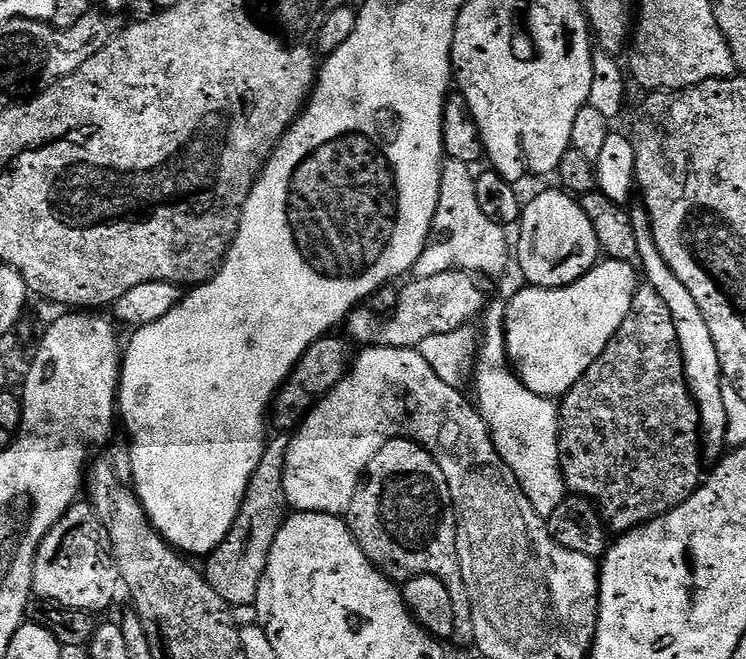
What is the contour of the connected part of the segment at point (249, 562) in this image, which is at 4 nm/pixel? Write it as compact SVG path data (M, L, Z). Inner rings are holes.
M273 435L267 441L262 462L258 462L258 470L252 475L248 493L230 534L226 534L224 541L213 550L211 556L207 557L208 585L216 591L218 598L222 598L233 609L239 610L247 604L248 607L255 605L258 582L262 582L266 562L274 546L274 538L285 522L288 508L288 499L284 493L284 467L287 453L288 440L283 435Z

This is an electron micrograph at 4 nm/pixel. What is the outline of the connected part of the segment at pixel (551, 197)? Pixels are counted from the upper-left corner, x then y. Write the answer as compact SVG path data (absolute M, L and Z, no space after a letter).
M548 190L538 195L529 205L521 211L521 219L518 225L518 248L514 254L518 256L518 264L525 280L535 288L564 288L573 284L578 278L585 276L599 261L601 250L594 233L594 226L585 214L583 205L572 195L558 190Z

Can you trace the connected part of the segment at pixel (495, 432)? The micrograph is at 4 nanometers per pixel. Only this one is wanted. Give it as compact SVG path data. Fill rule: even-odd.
M490 312L484 322L484 332L482 328L482 343L474 369L474 400L480 417L488 423L496 453L510 466L514 478L518 478L526 498L530 498L530 506L547 518L558 510L566 495L560 469L560 410L555 399L530 391L510 367L501 313L499 316Z

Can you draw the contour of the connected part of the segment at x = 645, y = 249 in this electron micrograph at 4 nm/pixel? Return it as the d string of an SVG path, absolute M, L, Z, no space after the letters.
M643 206L631 209L634 222L634 238L638 238L638 254L636 260L642 269L647 287L658 290L662 302L674 317L674 330L678 330L678 342L684 359L684 373L688 379L688 393L694 398L698 418L700 419L700 447L705 461L716 462L726 452L726 401L722 399L722 386L726 383L724 371L718 362L718 349L714 346L714 337L710 335L710 326L706 326L706 318L702 318L702 310L698 310L698 302L690 295L690 290L678 282L678 276L670 266L666 266L666 258L658 250L652 233L652 223L648 211Z

